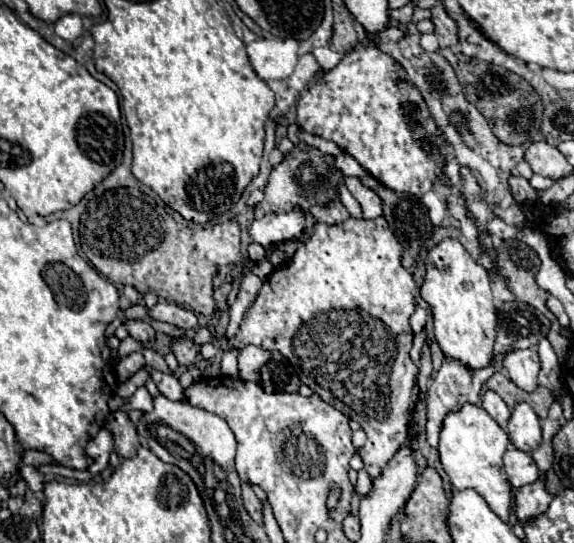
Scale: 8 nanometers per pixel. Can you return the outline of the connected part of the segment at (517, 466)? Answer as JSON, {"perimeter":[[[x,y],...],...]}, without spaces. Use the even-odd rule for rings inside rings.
{"perimeter":[[[509,447],[505,451],[503,463],[505,463],[505,473],[509,475],[509,483],[515,489],[529,485],[529,483],[535,483],[539,477],[539,469],[537,469],[533,457],[529,453],[515,449],[515,447]]]}

